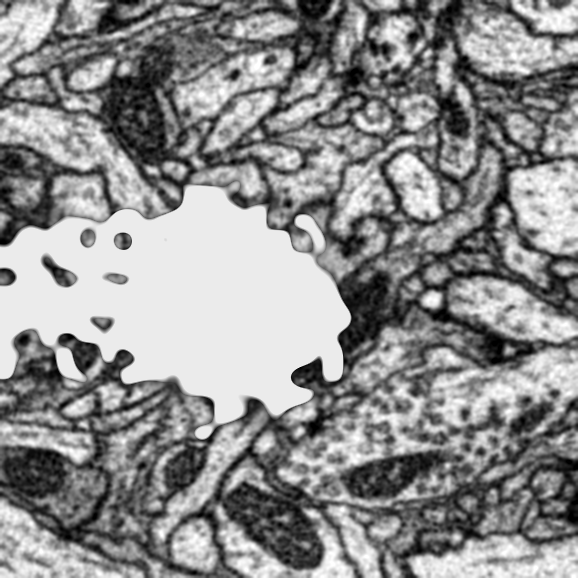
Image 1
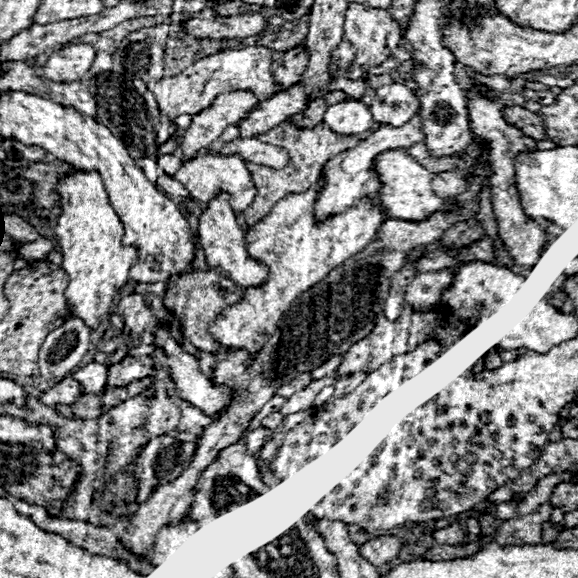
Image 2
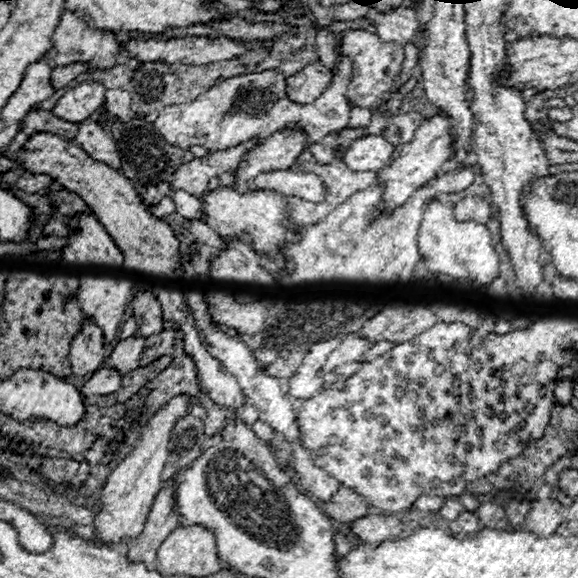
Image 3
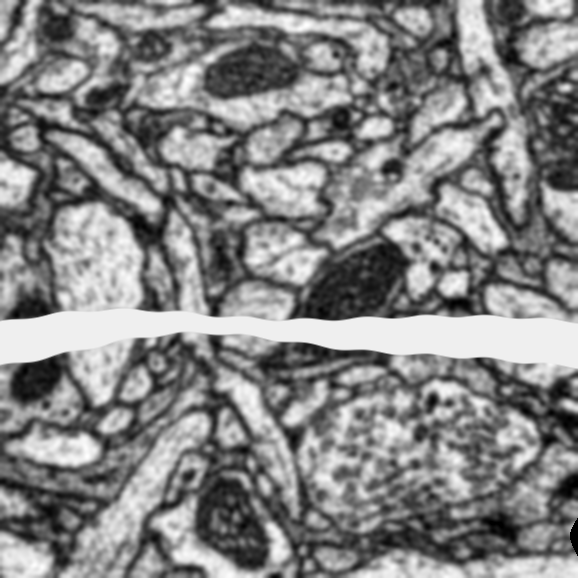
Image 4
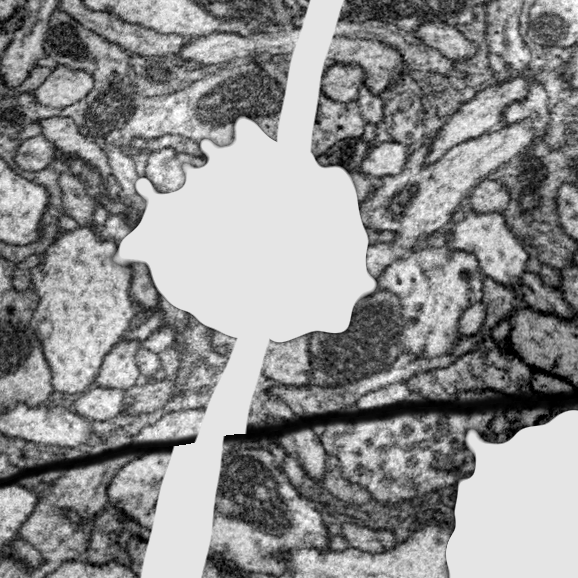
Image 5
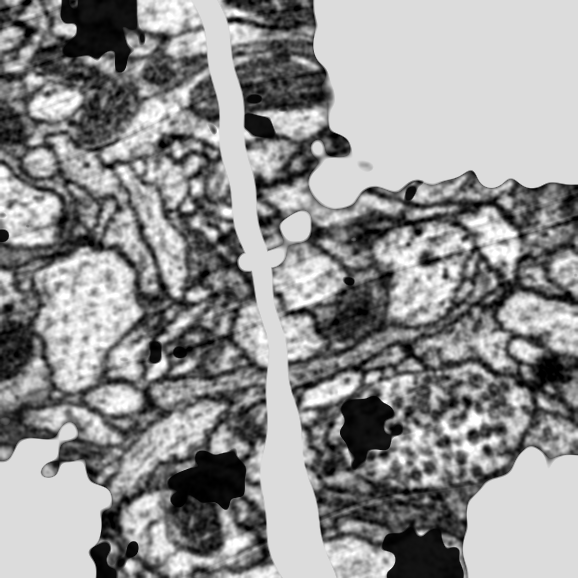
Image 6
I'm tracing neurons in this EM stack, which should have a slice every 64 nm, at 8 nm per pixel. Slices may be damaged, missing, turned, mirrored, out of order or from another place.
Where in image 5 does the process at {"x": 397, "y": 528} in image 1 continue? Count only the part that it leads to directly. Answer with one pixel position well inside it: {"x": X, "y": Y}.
{"x": 372, "y": 541}

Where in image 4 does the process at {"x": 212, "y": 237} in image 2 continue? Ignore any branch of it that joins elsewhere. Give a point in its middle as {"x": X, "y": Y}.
{"x": 276, "y": 253}

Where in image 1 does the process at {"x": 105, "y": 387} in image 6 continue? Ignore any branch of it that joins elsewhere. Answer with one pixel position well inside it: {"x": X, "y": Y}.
{"x": 84, "y": 407}

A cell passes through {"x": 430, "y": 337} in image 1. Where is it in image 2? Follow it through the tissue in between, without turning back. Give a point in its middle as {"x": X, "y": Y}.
{"x": 390, "y": 338}

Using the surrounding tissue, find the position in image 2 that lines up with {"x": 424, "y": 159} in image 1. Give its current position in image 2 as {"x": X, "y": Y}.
{"x": 409, "y": 153}

